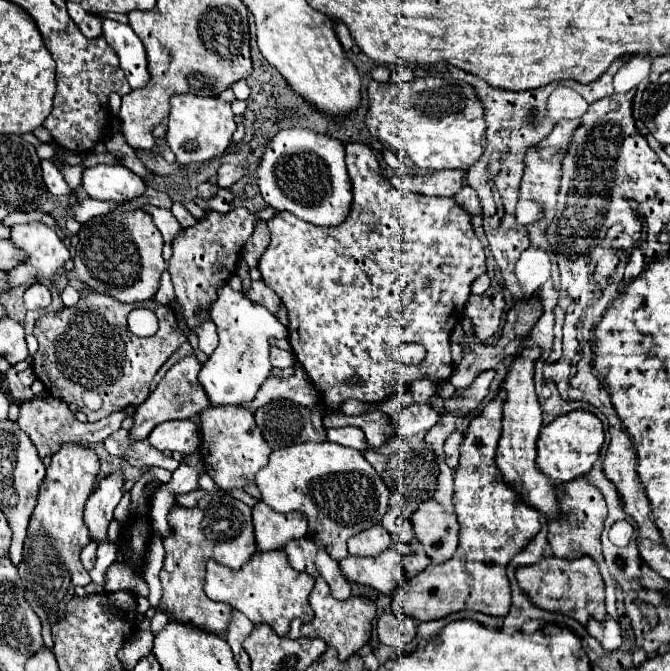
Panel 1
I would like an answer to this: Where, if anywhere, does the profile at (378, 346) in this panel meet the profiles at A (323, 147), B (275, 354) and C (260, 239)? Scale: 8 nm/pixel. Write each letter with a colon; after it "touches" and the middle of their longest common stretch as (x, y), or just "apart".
A: touches (350, 204)
B: touches (294, 356)
C: touches (267, 245)

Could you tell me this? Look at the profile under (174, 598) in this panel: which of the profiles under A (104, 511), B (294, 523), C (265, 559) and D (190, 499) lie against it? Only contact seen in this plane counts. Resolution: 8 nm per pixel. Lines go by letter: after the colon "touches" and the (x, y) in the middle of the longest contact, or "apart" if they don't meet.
A: apart
B: touches (253, 531)
C: touches (226, 567)
D: touches (193, 505)

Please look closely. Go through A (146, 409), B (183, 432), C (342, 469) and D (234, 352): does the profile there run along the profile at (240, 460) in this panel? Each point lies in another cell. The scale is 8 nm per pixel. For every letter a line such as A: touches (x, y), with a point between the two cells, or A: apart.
A: touches (202, 411)
B: touches (200, 435)
C: touches (262, 467)
D: touches (227, 404)

